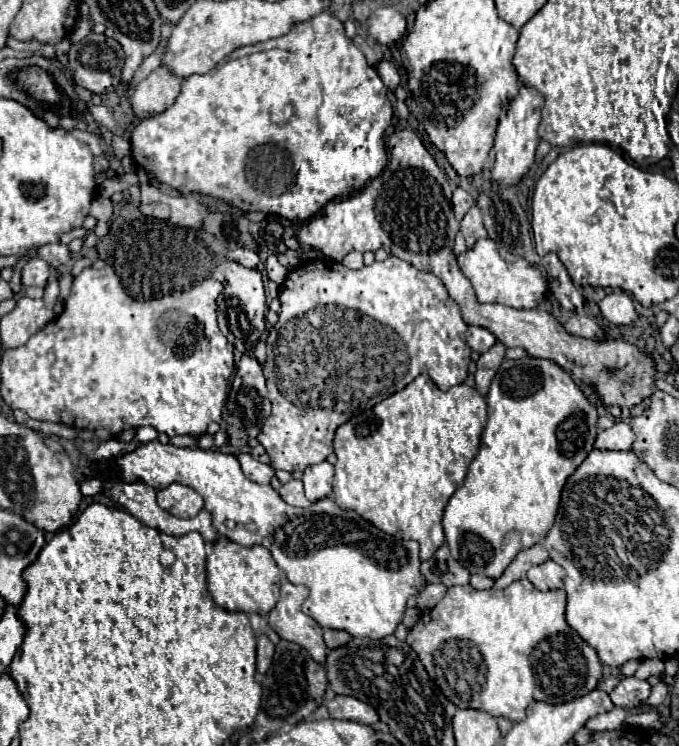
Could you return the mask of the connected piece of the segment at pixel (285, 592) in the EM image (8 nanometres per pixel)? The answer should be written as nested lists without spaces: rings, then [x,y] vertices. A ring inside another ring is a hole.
[[[284,582],[280,586],[280,600],[276,608],[266,616],[266,622],[278,632],[280,638],[300,644],[314,660],[324,666],[328,648],[322,640],[320,624],[302,612],[302,604],[308,598],[308,588]]]

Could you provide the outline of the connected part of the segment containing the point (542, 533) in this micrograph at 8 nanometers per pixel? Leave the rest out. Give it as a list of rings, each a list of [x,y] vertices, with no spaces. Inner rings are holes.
[[[542,358],[504,360],[502,366],[500,366],[500,372],[492,380],[492,386],[490,386],[490,392],[486,396],[486,402],[488,402],[488,422],[486,422],[486,426],[482,430],[482,436],[480,436],[478,454],[474,456],[474,460],[468,466],[464,484],[452,494],[452,498],[446,504],[442,526],[444,526],[446,542],[450,540],[450,554],[454,556],[454,560],[458,560],[458,564],[462,564],[470,574],[482,574],[482,576],[488,576],[488,578],[496,580],[498,576],[502,576],[502,572],[514,560],[514,556],[518,552],[522,552],[522,550],[526,550],[526,548],[530,548],[534,544],[540,544],[546,538],[548,530],[554,524],[554,518],[556,518],[556,512],[558,512],[558,506],[560,506],[560,494],[562,494],[562,488],[564,488],[568,476],[586,460],[586,456],[592,450],[592,444],[594,444],[596,432],[598,432],[598,428],[596,428],[598,412],[596,412],[596,406],[584,396],[584,392],[580,390],[580,386],[576,386],[576,382],[572,380],[572,376],[568,372],[564,372],[552,360],[542,360]]]

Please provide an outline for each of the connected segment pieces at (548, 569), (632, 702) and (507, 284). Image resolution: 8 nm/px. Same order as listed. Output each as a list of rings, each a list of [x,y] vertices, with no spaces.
[[[546,560],[540,566],[530,568],[528,572],[528,580],[538,588],[538,590],[556,590],[556,588],[564,588],[564,568],[558,566],[552,560]]]
[[[634,676],[622,678],[618,686],[610,692],[610,698],[616,706],[622,708],[638,708],[650,696],[650,684],[646,680],[638,680]]]
[[[490,238],[476,240],[474,248],[462,252],[458,256],[458,266],[472,282],[478,302],[496,302],[510,308],[536,308],[548,296],[546,272],[528,264],[524,258],[510,254],[504,246]]]

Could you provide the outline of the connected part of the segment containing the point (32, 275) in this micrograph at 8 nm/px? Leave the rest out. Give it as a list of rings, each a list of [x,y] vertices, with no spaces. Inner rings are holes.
[[[30,258],[22,268],[22,284],[24,286],[46,286],[50,276],[50,266],[42,258]]]

